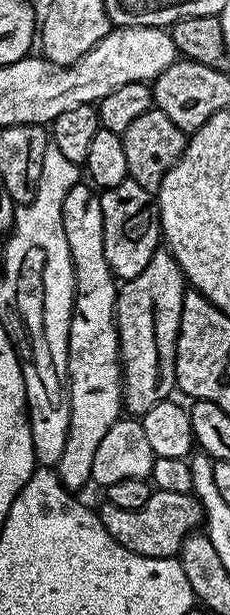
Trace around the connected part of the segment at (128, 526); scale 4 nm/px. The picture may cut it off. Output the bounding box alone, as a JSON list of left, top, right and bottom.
[97,490,203,558]

